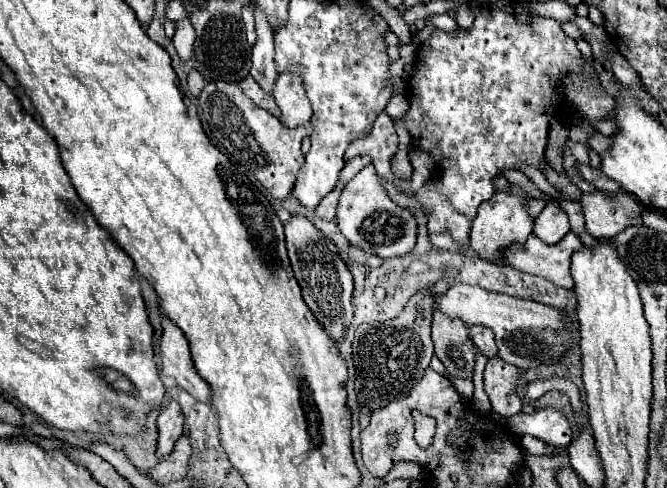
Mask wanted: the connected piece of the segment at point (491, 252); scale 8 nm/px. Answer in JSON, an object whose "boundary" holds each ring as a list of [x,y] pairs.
{"boundary":[[[510,184],[506,194],[496,190],[492,194],[492,198],[482,202],[478,208],[478,214],[476,214],[476,218],[472,222],[472,230],[470,230],[470,248],[480,258],[498,264],[500,252],[508,244],[524,244],[526,238],[532,234],[532,226],[534,226],[534,218],[528,212],[528,200],[532,200],[532,194],[526,188],[516,186],[516,184]]]}

